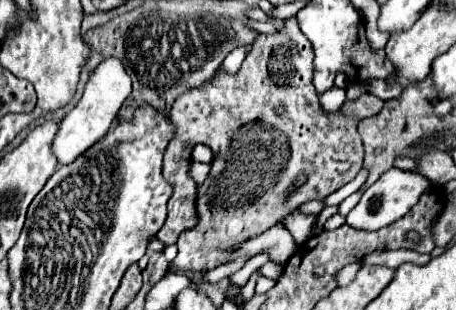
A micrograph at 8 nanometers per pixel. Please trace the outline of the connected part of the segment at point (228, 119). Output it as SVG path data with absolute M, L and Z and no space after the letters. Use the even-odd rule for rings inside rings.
M291 17L287 21L287 27L281 27L281 35L259 35L255 39L241 69L235 75L223 73L219 67L219 71L215 71L215 75L209 81L205 81L203 87L189 89L187 93L175 99L170 111L170 122L175 127L175 137L164 153L169 163L163 163L163 175L169 183L173 183L175 191L173 197L169 199L171 205L167 221L157 233L157 239L165 245L177 243L179 255L173 261L177 269L183 271L215 269L217 263L221 263L233 253L235 245L243 243L253 235L259 235L261 231L267 231L279 222L281 217L297 209L301 203L311 199L325 199L327 195L335 193L345 183L349 183L361 171L363 143L357 133L357 121L365 119L367 115L377 115L377 111L381 111L383 107L383 101L371 93L365 93L359 99L359 103L351 101L351 113L339 111L325 113L313 91L311 77L313 77L313 49L309 39L301 33L297 19ZM269 63L289 63L289 67L293 67L293 75L289 75L289 83L285 83L285 87L277 87L277 83L273 83L273 71L269 71ZM197 143L209 145L215 153L209 179L201 187L197 187L189 175L191 151ZM301 173L307 175L307 183L295 189L291 197L283 197L289 183L293 183Z

